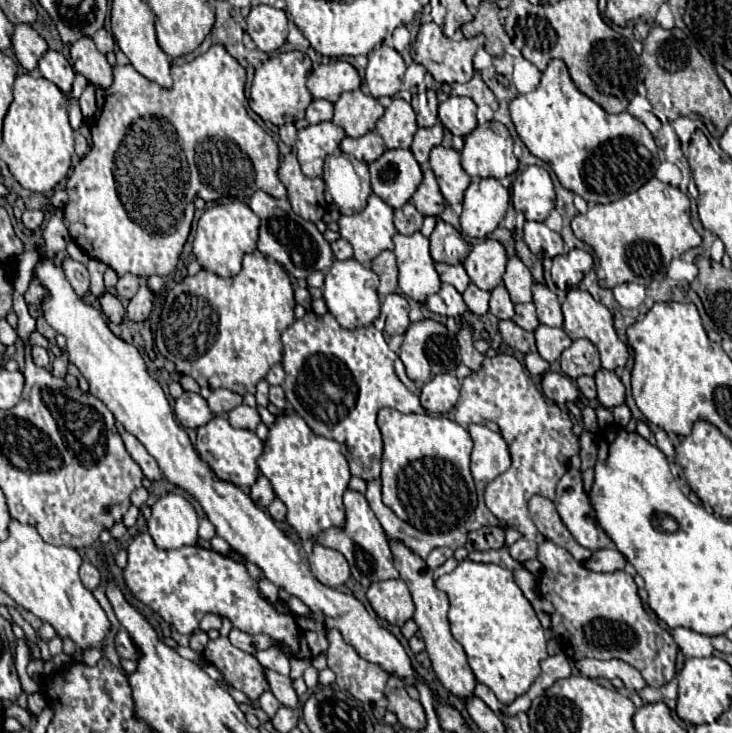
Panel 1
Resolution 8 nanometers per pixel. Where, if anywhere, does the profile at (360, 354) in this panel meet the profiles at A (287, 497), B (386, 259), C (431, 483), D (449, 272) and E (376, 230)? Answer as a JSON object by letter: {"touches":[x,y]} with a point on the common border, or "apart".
{"A":{"touches":[323,436]},"B":"apart","C":{"touches":[397,411]},"D":"apart","E":"apart"}

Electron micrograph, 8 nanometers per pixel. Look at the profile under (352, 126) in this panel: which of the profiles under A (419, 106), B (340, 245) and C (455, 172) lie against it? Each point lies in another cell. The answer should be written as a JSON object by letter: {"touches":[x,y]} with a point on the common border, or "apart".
{"A":"apart","B":"apart","C":"apart"}

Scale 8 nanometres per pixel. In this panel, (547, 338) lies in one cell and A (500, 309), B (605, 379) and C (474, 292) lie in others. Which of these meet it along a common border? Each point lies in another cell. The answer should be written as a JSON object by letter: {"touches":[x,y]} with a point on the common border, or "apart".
{"A":"apart","B":"apart","C":"apart"}

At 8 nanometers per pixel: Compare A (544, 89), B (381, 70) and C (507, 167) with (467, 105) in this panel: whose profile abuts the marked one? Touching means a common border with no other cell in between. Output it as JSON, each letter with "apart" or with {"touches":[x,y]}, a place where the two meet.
{"A":"apart","B":"apart","C":{"touches":[471,131]}}

